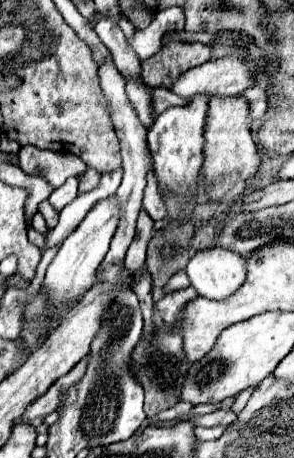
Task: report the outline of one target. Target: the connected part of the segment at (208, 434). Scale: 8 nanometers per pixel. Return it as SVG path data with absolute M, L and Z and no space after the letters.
M196 427L196 437L198 437L200 441L212 441L212 439L218 439L222 433L224 433L224 427L218 427L218 429Z

